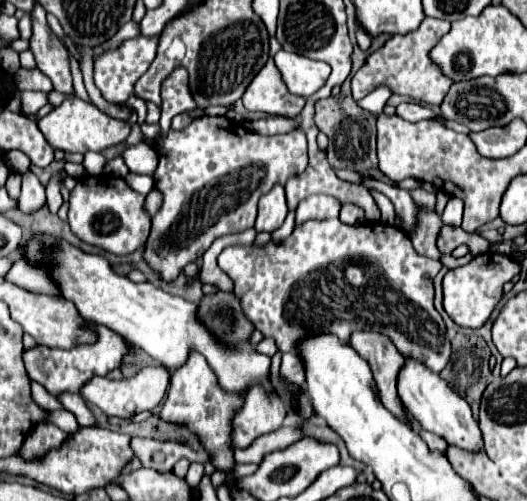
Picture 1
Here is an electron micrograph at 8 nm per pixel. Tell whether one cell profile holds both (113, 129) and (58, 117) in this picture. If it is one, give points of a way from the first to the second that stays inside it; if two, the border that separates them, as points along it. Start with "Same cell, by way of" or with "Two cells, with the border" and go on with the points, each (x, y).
Same cell, by way of (108, 136), (92, 129)

